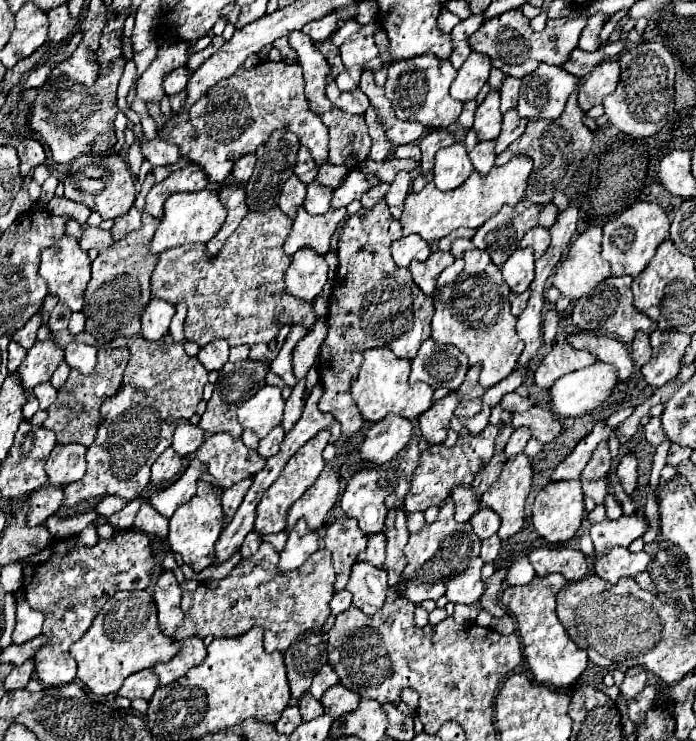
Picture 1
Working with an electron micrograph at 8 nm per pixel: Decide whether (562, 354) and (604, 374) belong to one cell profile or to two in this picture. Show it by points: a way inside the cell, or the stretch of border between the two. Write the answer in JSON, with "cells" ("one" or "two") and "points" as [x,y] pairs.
{"cells":"two","points":[[545,392],[566,373],[589,367],[599,360]]}

